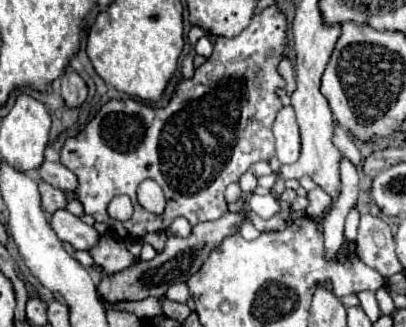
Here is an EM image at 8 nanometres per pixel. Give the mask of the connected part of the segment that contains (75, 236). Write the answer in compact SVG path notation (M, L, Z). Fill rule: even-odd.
M56 210L56 214L50 216L50 226L60 240L70 242L76 250L90 250L100 236L94 226L86 226L68 210Z

